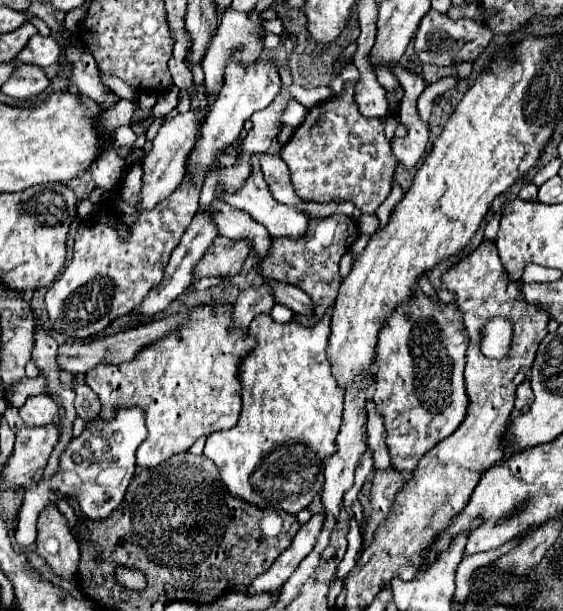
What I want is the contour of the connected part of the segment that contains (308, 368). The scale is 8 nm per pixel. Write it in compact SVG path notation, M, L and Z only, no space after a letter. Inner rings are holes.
M330 312L324 316L324 320L320 320L316 326L312 328L304 328L296 322L286 322L286 324L278 324L274 322L268 314L256 316L248 328L248 334L256 340L256 348L254 352L250 352L250 356L242 362L242 372L240 372L240 380L242 380L242 412L238 418L238 424L226 432L214 432L206 438L206 446L204 446L204 456L210 458L216 466L218 472L222 476L222 482L226 484L228 492L240 500L246 500L258 508L278 508L290 514L298 514L300 510L308 508L314 502L314 496L322 490L322 464L328 456L332 456L336 452L336 436L342 424L342 400L344 400L344 392L338 388L336 378L330 372L330 364L326 360L326 346L328 346L328 336L330 336Z

